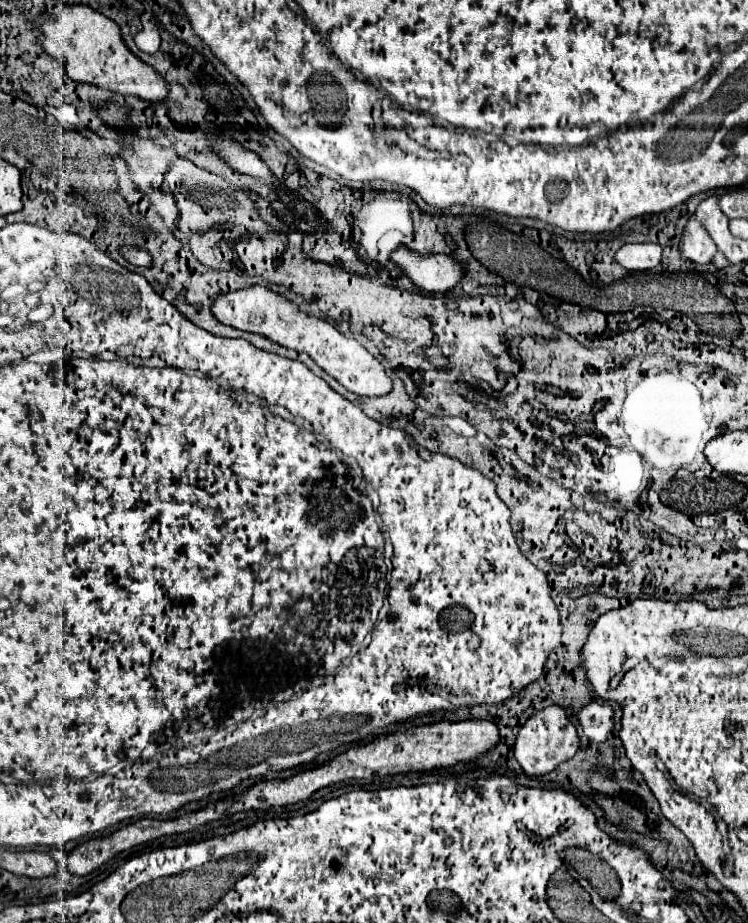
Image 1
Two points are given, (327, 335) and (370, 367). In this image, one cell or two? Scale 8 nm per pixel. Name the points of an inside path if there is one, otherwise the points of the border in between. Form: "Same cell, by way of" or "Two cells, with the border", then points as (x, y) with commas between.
Same cell, by way of (344, 347)

